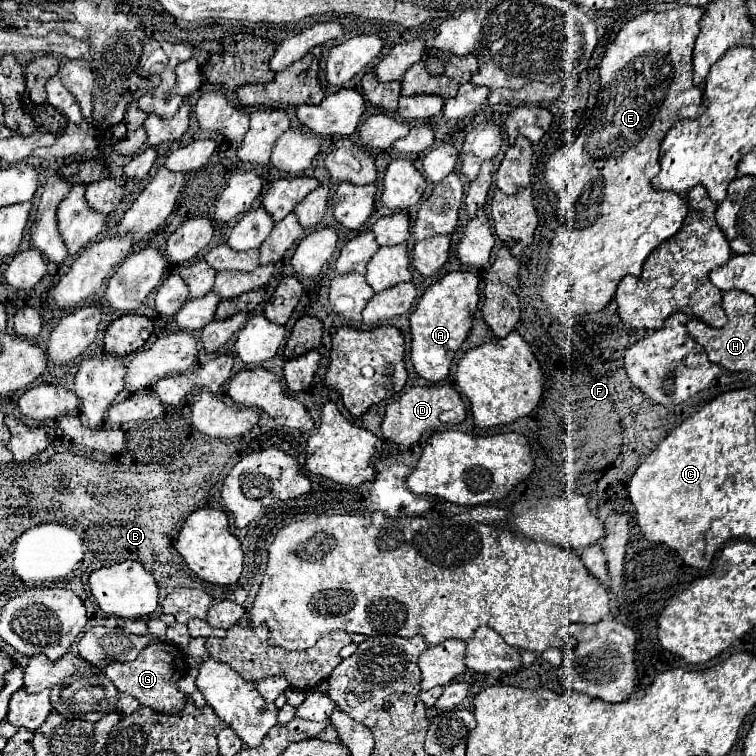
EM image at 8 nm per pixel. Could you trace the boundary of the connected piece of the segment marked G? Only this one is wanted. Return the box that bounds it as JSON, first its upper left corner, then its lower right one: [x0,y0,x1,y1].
[105,643,189,715]

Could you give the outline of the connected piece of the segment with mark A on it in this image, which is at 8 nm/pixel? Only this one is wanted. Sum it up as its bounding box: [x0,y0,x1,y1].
[409,271,479,383]

